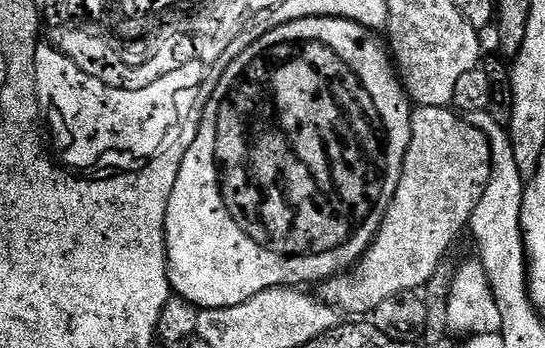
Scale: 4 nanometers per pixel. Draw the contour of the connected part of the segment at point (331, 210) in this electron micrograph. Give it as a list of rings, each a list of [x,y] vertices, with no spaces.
[[[308,17],[300,21],[288,21],[288,25],[280,25],[276,29],[272,29],[268,33],[261,35],[254,45],[243,52],[239,52],[236,61],[226,63],[221,68],[220,74],[213,84],[214,92],[210,99],[207,100],[202,111],[199,127],[193,132],[192,136],[194,136],[194,140],[190,139],[186,143],[188,153],[184,153],[184,157],[180,161],[180,173],[176,177],[176,185],[172,185],[172,197],[168,197],[168,213],[166,214],[166,268],[168,269],[168,277],[170,278],[171,292],[177,298],[188,301],[199,309],[211,311],[212,309],[224,309],[232,305],[240,305],[244,301],[256,297],[256,293],[264,293],[273,287],[289,287],[294,289],[299,285],[306,285],[302,283],[315,283],[315,285],[318,285],[327,279],[331,279],[333,275],[340,275],[343,271],[350,270],[362,258],[362,254],[370,248],[370,242],[376,237],[376,233],[384,221],[384,213],[388,213],[388,205],[394,199],[396,185],[400,185],[404,157],[408,153],[408,145],[410,144],[410,117],[412,114],[412,100],[406,94],[406,88],[403,87],[401,78],[392,62],[392,56],[387,44],[383,40],[381,43],[374,35],[377,34],[371,28],[361,27],[358,23],[353,23],[347,19]]]

